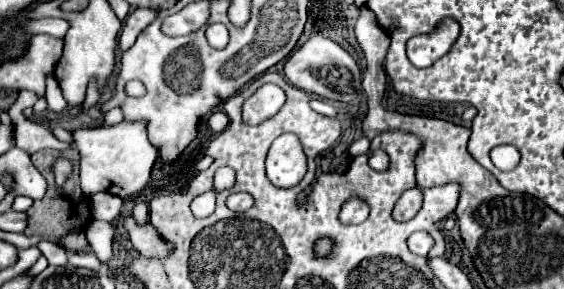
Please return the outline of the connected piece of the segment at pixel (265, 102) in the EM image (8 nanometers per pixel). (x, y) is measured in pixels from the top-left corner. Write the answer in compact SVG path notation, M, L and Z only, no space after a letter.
M263 84L253 96L249 96L243 104L243 122L259 124L271 118L285 104L285 94L275 84Z

